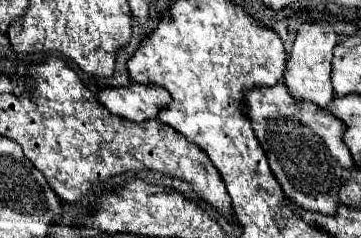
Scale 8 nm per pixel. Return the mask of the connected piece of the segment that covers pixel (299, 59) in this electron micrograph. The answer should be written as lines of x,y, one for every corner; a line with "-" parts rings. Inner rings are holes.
328,23
300,25
292,53
288,57
288,69
284,75
284,83
296,101
310,101
310,103
316,103
320,109
326,109
328,103
334,99
330,71
332,71
332,49
336,47
336,43
338,43
338,37
332,25

